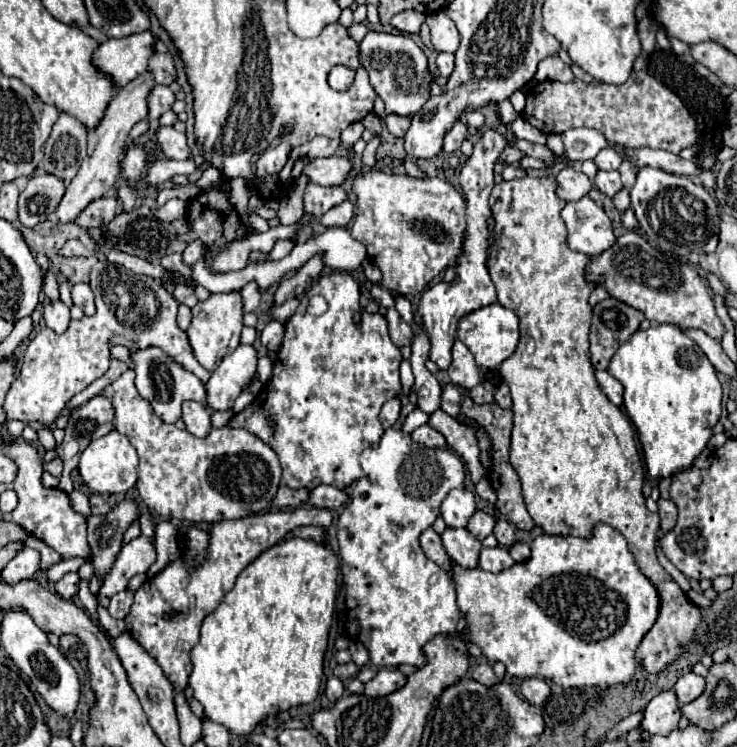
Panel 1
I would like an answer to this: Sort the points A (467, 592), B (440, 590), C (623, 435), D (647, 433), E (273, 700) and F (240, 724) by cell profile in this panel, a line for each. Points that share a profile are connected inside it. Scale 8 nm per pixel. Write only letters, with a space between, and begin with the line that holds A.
A
B
C
D
E F

